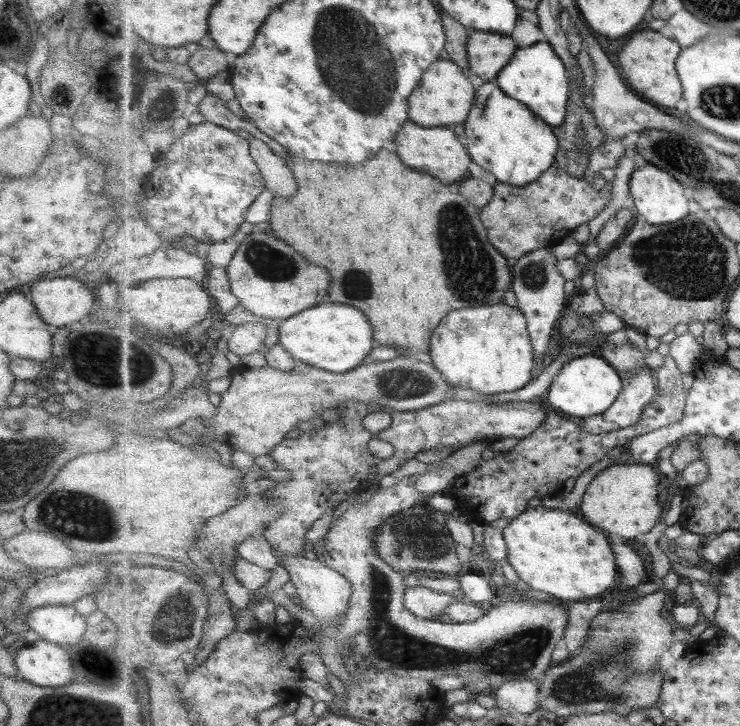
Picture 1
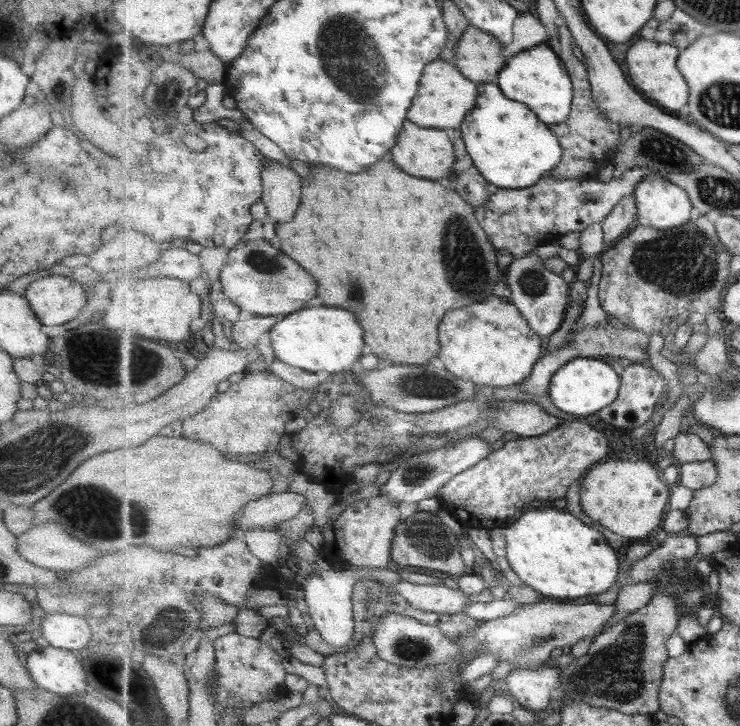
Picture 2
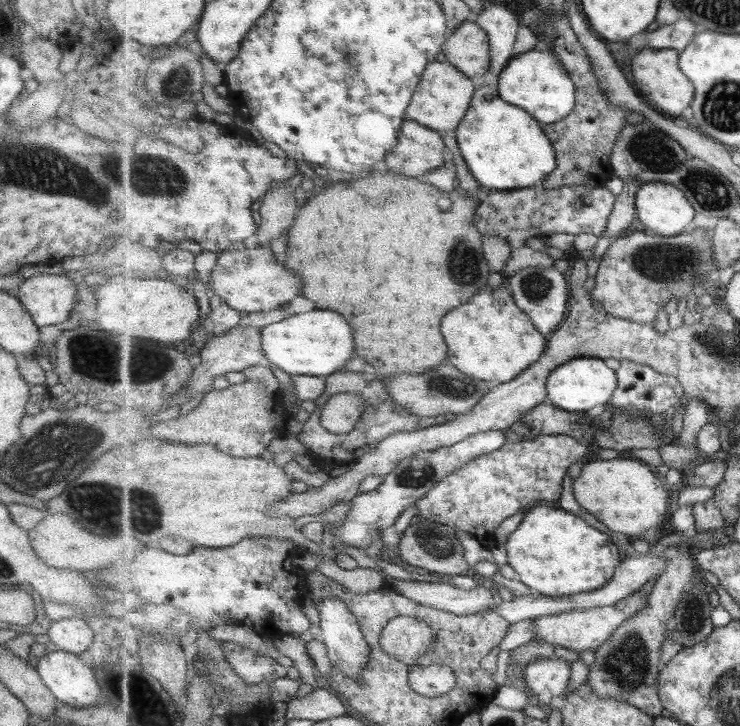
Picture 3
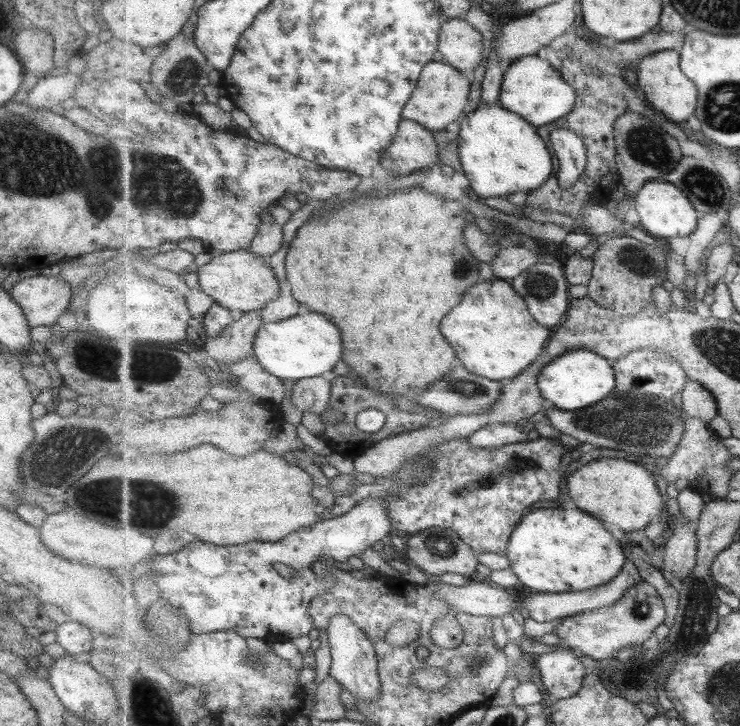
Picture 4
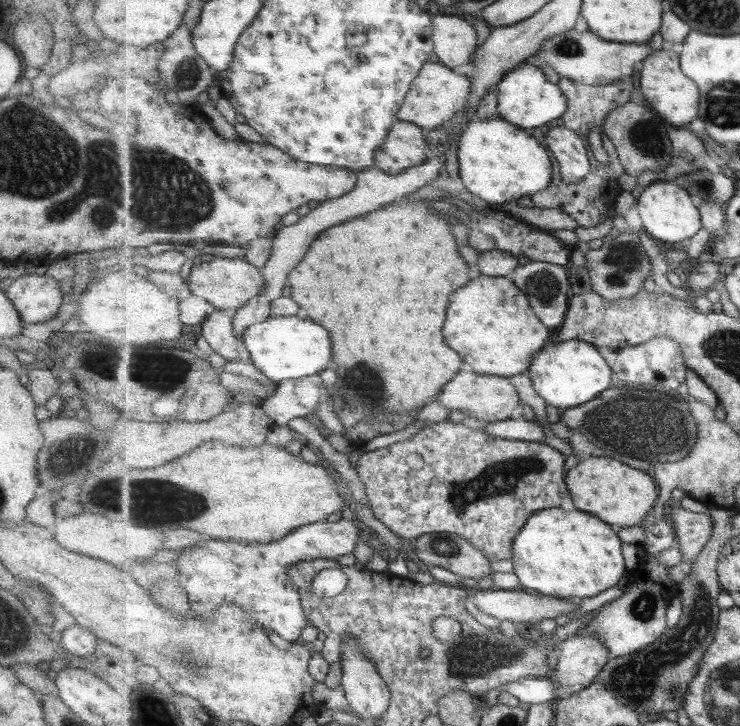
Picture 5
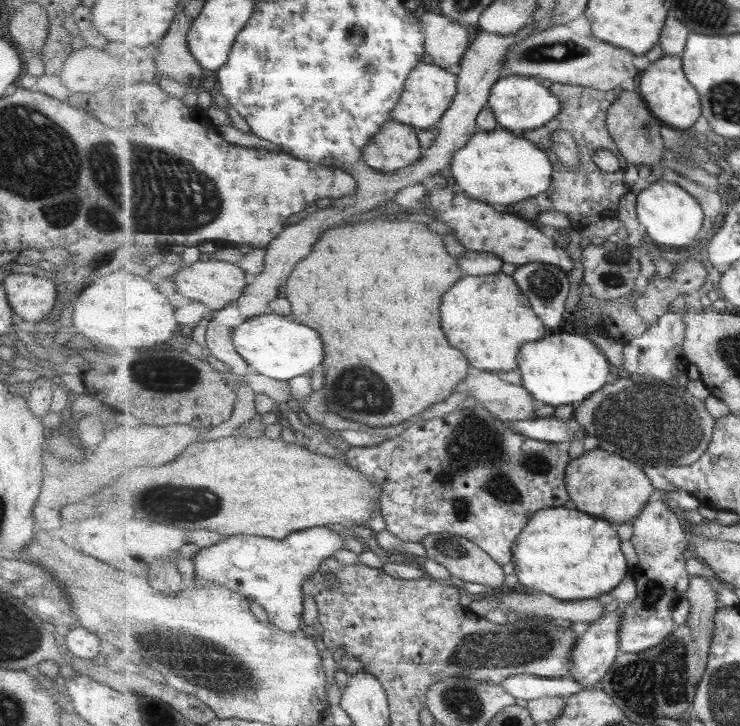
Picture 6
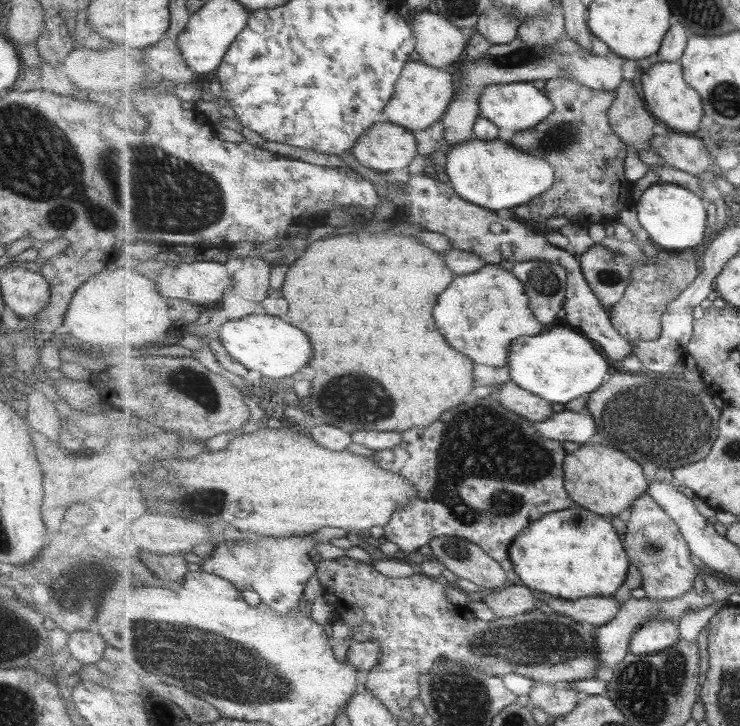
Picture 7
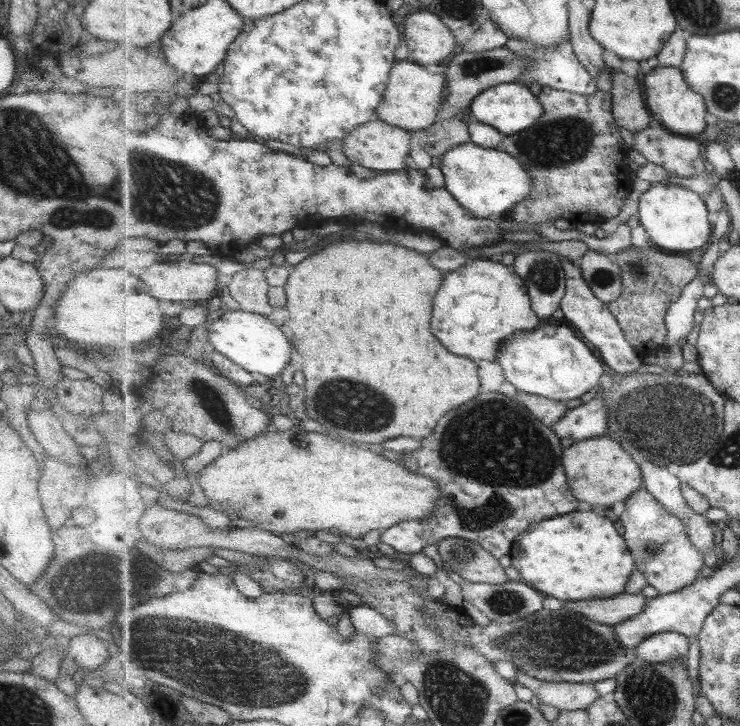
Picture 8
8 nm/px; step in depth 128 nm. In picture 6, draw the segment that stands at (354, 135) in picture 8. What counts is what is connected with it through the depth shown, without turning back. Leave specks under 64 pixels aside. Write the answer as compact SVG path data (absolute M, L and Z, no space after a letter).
M392 119L373 137L373 142L385 160L369 156L367 164L375 170L381 170L381 173L395 173L399 168L408 167L424 156L418 130L409 124L401 124Z

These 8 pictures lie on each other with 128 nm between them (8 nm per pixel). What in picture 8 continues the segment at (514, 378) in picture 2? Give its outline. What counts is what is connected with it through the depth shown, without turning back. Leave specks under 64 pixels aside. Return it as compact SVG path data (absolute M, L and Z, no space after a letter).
M474 257L467 265L451 272L437 292L433 332L459 356L496 361L501 343L517 331L532 331L541 326L541 317L533 310L528 284L512 266L499 263L498 258Z

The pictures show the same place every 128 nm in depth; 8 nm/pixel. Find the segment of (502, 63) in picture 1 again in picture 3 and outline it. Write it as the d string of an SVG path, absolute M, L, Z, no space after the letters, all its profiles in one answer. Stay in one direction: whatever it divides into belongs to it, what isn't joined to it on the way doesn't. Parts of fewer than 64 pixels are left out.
M468 19L461 27L457 27L444 45L445 60L459 69L467 77L483 76L492 68L492 49L488 33L475 21Z

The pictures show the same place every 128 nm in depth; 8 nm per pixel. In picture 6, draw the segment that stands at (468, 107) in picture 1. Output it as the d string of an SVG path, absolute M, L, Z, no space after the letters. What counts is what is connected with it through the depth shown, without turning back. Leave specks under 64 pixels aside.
M421 62L413 71L412 75L405 82L405 92L401 102L393 109L392 120L409 124L418 129L430 129L440 124L440 118L452 107L459 88L457 88L458 76L447 72L435 64Z

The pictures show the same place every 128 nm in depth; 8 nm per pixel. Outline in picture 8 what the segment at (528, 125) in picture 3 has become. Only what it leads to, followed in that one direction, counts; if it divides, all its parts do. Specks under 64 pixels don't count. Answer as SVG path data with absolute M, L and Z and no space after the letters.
M471 142L461 144L443 156L440 167L449 192L469 214L477 218L503 218L503 214L511 211L533 192L532 173L525 168L525 164L503 150L482 148Z

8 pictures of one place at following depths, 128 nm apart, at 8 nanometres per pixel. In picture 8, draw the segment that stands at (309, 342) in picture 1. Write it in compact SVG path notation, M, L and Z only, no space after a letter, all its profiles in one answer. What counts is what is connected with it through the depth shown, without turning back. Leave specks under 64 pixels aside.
M241 308L238 311L227 311L209 325L209 342L217 352L227 356L235 364L249 372L258 372L274 383L285 370L285 366L292 362L293 348L295 349L288 330L275 326L261 313L247 312Z

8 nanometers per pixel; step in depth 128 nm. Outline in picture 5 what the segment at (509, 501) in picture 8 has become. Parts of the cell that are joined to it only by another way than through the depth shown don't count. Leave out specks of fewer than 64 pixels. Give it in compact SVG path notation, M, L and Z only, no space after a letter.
M461 421L429 423L407 439L376 451L363 450L356 472L365 485L374 516L399 537L412 541L430 533L465 537L492 562L512 560L513 543L533 512L557 508L569 496L565 454L539 441L492 437L485 428L471 428Z

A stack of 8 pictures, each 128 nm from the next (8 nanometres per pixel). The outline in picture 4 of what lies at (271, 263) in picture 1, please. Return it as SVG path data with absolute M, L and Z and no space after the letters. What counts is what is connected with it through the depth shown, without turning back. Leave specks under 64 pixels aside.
M250 250L215 254L209 263L198 269L197 275L200 288L205 294L238 315L261 311L271 300L280 298L279 280L276 280L273 268L267 259Z

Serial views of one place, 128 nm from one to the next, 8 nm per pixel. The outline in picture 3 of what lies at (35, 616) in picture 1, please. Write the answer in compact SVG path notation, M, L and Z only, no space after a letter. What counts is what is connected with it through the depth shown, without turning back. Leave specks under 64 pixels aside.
M67 618L53 621L44 639L50 640L59 650L79 655L84 650L92 650L94 637L92 631L83 620L79 620L78 618Z

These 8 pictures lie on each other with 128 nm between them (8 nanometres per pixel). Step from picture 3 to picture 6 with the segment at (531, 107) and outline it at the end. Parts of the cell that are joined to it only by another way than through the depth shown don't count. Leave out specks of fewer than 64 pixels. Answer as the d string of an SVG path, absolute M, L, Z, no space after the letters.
M510 76L501 78L494 86L489 97L489 106L497 116L497 124L511 132L533 130L545 126L561 114L563 104L551 88L545 88L535 77Z

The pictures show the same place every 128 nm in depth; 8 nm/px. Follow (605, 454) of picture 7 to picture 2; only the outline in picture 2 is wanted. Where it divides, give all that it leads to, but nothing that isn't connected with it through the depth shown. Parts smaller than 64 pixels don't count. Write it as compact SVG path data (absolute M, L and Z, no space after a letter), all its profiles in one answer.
M610 457L594 464L581 480L580 504L593 520L622 538L647 538L661 529L673 489L653 464Z

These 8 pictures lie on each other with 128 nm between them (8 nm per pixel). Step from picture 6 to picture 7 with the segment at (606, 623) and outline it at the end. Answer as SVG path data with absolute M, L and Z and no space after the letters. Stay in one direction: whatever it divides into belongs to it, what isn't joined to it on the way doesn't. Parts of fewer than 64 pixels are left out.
M693 589L685 595L669 601L653 601L649 597L643 599L630 598L625 601L621 604L621 610L619 610L619 614L614 620L611 620L605 626L596 628L596 648L597 657L600 660L600 668L597 668L595 677L608 678L630 653L629 644L633 638L633 633L637 633L645 624L653 621L656 617L664 617L678 623L685 612L695 610L695 608L707 608L713 602L715 602L715 598L713 598L713 594L708 589L703 595Z

